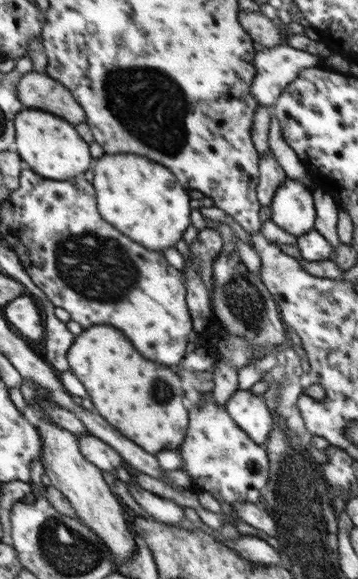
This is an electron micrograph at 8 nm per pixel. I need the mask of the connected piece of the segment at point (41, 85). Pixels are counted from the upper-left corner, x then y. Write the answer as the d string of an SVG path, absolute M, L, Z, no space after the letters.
M29 72L21 76L16 84L19 100L27 109L39 109L60 116L71 124L85 122L86 114L73 98L70 89L65 88L46 74Z

